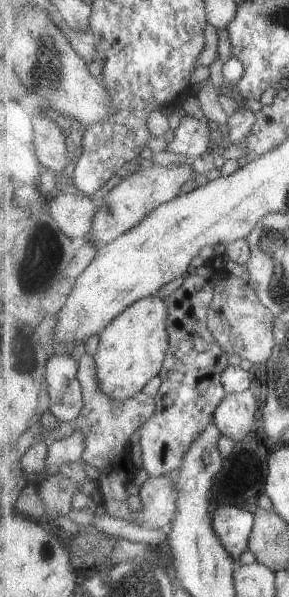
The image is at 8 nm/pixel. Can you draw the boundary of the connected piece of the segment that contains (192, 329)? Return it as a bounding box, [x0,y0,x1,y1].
[139,272,229,477]

